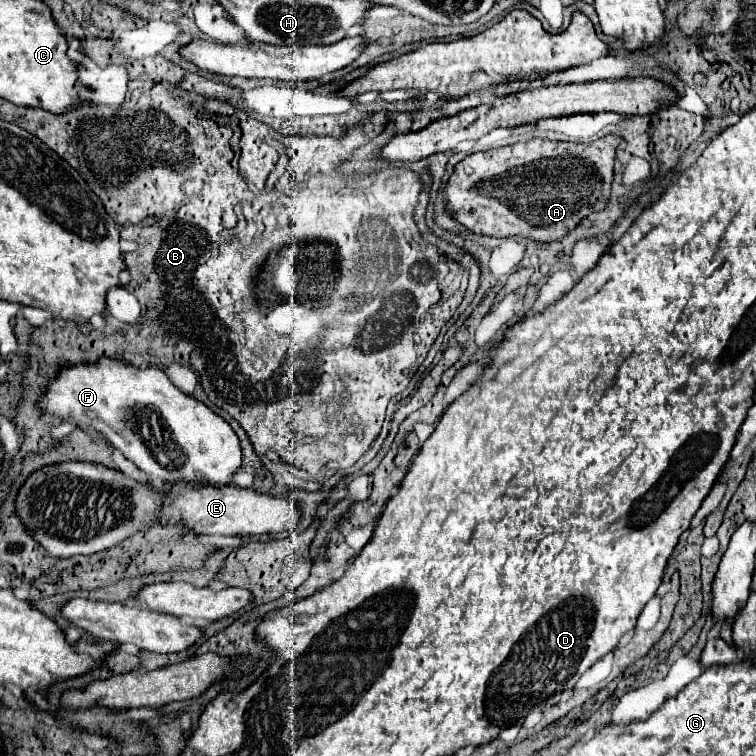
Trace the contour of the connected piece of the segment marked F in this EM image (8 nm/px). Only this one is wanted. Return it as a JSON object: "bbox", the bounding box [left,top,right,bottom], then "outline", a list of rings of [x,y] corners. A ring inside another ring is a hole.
{"bbox":[37,355,241,485],"outline":[[[101,355],[97,361],[67,363],[59,367],[53,379],[49,379],[37,407],[45,419],[55,423],[71,419],[79,427],[99,431],[115,449],[159,483],[185,479],[225,485],[229,483],[229,475],[241,467],[241,447],[231,425],[199,399],[177,389],[157,367],[139,369],[125,359],[113,359],[107,355]],[[133,409],[149,411],[145,415],[145,441],[141,433],[133,429]],[[157,445],[161,445],[161,451],[157,451]]]}

